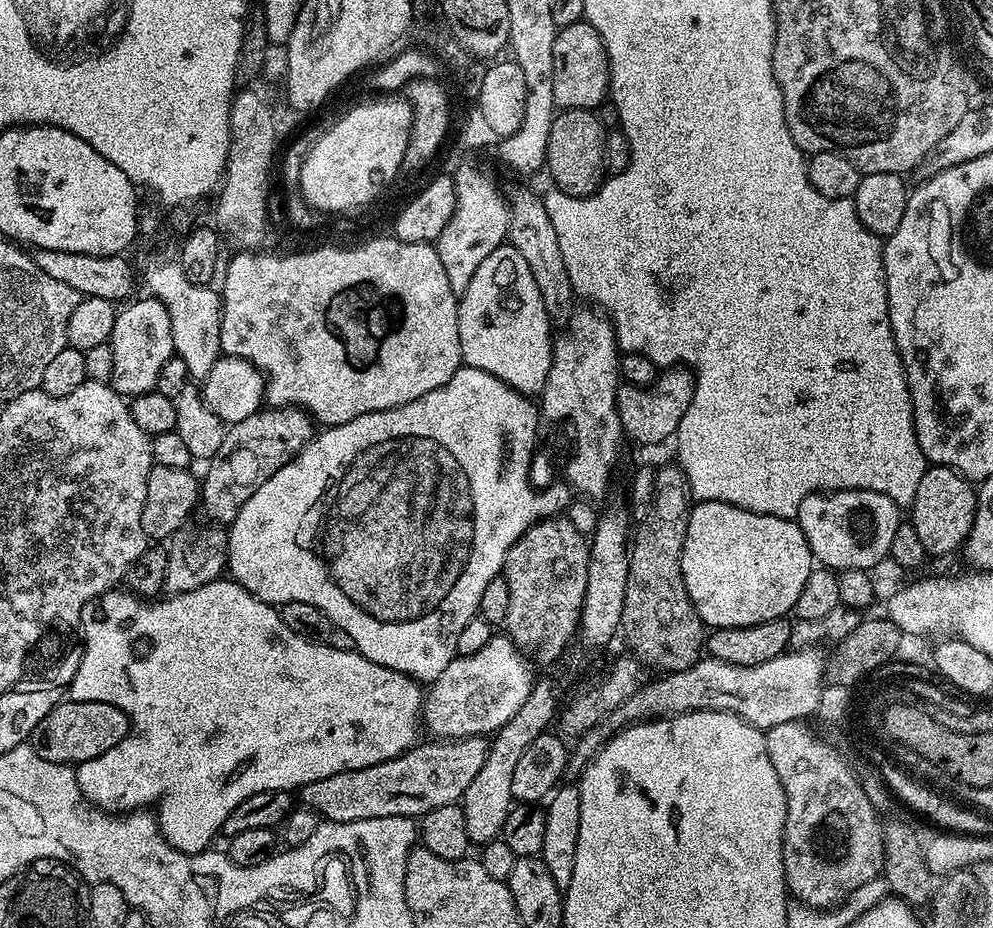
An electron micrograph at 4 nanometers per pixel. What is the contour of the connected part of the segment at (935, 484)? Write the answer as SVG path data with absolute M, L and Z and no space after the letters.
M929 466L922 474L922 483L910 509L910 522L918 530L918 539L926 546L929 557L948 556L952 551L963 549L976 517L975 487L952 468Z

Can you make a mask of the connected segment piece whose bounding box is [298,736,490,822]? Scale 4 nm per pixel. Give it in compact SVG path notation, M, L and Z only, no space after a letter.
M467 736L461 740L437 739L436 744L417 743L401 756L390 758L386 762L378 762L374 766L366 766L362 770L346 770L338 774L330 774L330 778L318 778L318 782L310 782L299 789L298 800L303 807L314 811L324 820L334 822L358 822L366 818L394 818L395 816L411 816L419 818L430 810L438 810L438 806L446 806L463 801L466 786L474 782L478 770L486 762L489 741L483 736Z

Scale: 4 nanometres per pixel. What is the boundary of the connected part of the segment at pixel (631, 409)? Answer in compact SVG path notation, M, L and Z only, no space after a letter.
M680 366L661 371L656 383L647 390L638 388L635 384L621 383L616 391L616 409L625 437L629 441L637 440L640 444L660 444L663 440L671 441L690 406L693 387L693 373Z

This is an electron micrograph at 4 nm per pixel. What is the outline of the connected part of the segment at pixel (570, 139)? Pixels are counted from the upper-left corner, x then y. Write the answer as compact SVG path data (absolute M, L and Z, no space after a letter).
M566 108L557 111L548 135L546 172L552 175L557 189L568 196L592 196L606 179L606 129L595 111Z

